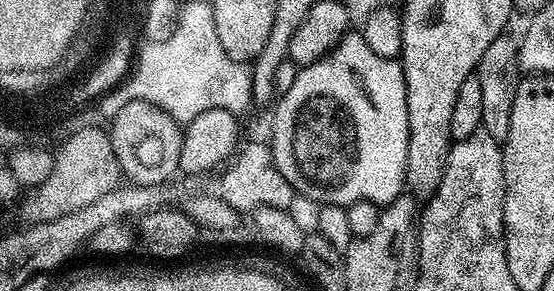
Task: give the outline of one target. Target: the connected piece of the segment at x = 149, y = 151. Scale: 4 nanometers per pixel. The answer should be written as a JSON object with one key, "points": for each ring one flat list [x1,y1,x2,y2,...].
{"points":[[130,99,128,103,110,116,111,127,109,134,113,153,117,153,119,170,124,180,140,187,157,187,166,184,166,179,171,179,179,171,181,161,181,145,183,144,183,127,165,109,140,99]]}

